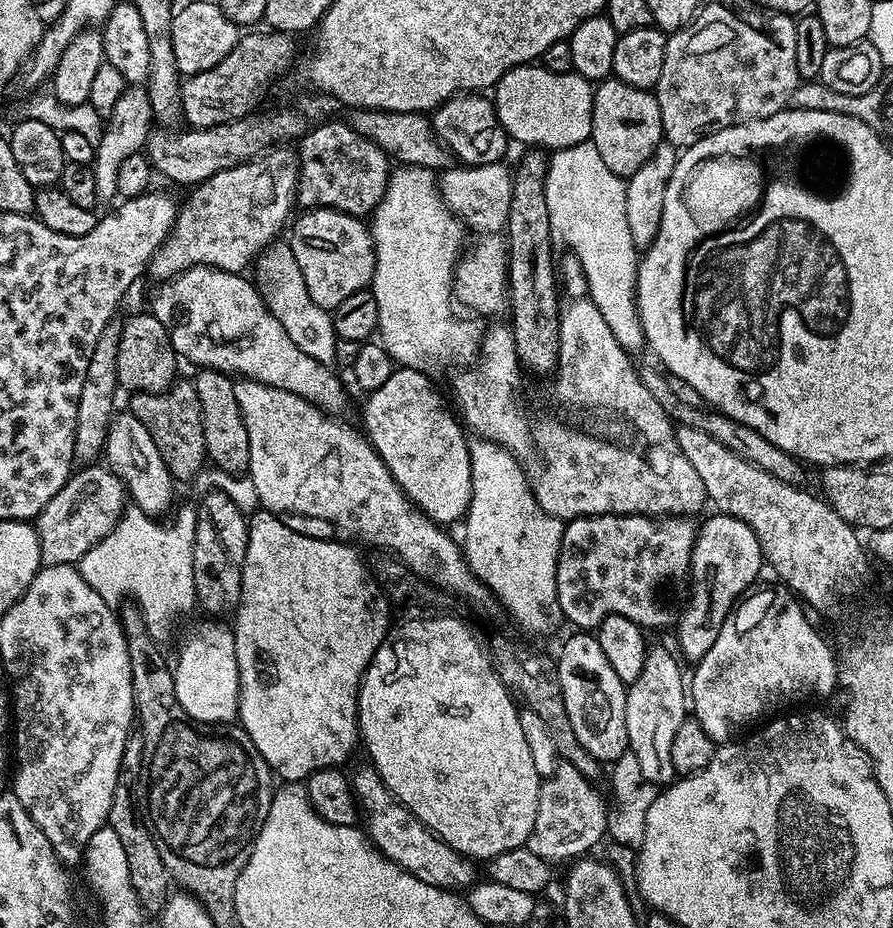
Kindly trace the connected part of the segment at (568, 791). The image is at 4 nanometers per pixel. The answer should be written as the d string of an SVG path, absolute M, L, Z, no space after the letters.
M560 762L551 777L540 785L538 794L538 818L534 818L534 830L530 847L543 860L575 861L583 857L608 831L609 809L596 790L595 783L579 773L574 766Z

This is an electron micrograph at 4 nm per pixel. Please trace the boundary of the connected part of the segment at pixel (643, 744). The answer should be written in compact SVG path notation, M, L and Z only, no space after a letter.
M649 647L646 662L642 662L642 674L627 687L626 694L628 747L638 758L642 774L657 786L667 786L677 779L674 762L670 762L670 746L674 746L674 733L690 712L686 676L680 673L677 657L673 656L664 648Z

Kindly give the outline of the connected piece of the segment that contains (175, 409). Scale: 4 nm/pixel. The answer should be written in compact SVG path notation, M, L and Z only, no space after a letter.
M180 378L165 392L138 392L131 400L131 414L150 432L173 481L194 479L208 460L206 434L202 430L202 402L198 402L195 383Z

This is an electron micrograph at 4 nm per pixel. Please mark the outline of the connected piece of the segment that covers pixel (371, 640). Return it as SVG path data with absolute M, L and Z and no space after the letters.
M267 510L257 511L257 516L254 515L248 521L248 545L246 546L246 562L244 563L244 569L242 570L242 594L240 595L240 604L237 606L234 613L234 631L236 637L234 638L234 646L236 647L236 657L238 658L238 674L240 675L240 706L238 709L238 724L241 724L243 735L250 738L250 742L254 742L254 746L258 750L258 754L262 754L262 758L268 763L269 768L272 769L273 773L277 777L281 776L281 781L284 782L304 782L307 781L308 777L313 776L318 770L323 768L340 768L344 766L344 763L352 756L352 751L358 748L361 743L360 739L360 719L358 718L358 694L360 693L360 683L362 678L366 674L366 670L370 666L370 662L374 658L374 654L378 650L380 643L388 637L390 631L390 625L393 623L392 612L394 613L393 605L390 603L388 593L382 587L379 580L376 579L369 561L363 560L360 557L360 552L348 542L341 542L339 539L336 540L319 540L316 536L303 536L300 532L295 532L288 524L283 524L281 517L277 513L270 512Z

